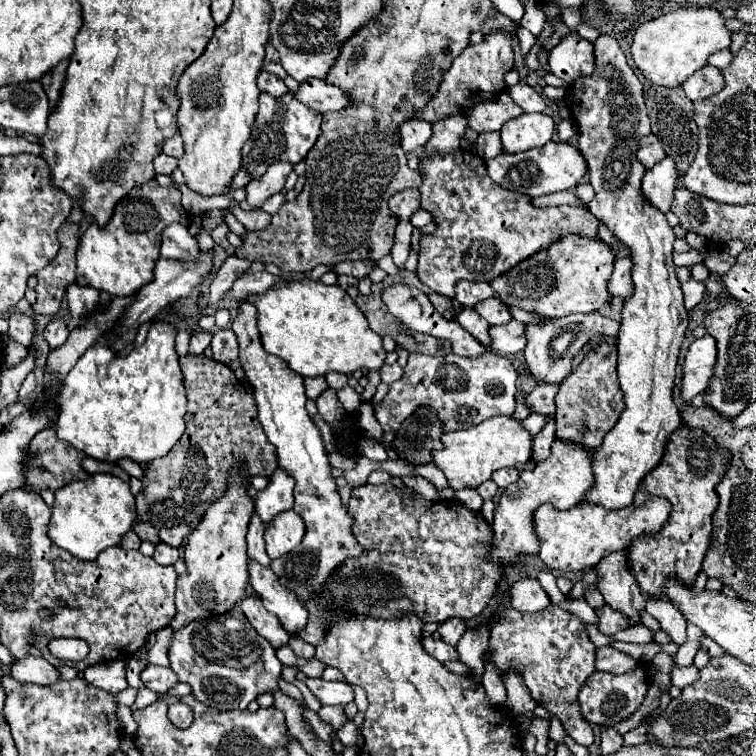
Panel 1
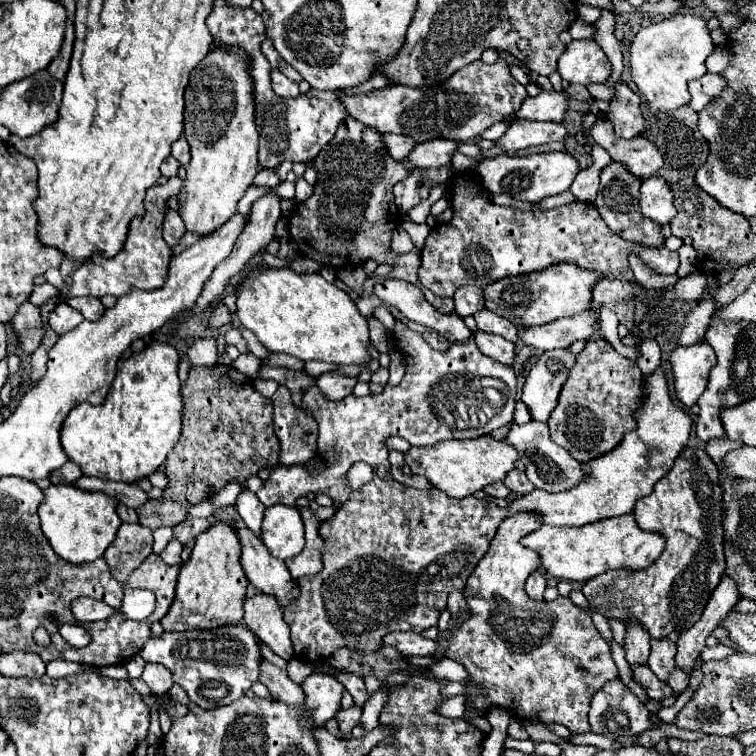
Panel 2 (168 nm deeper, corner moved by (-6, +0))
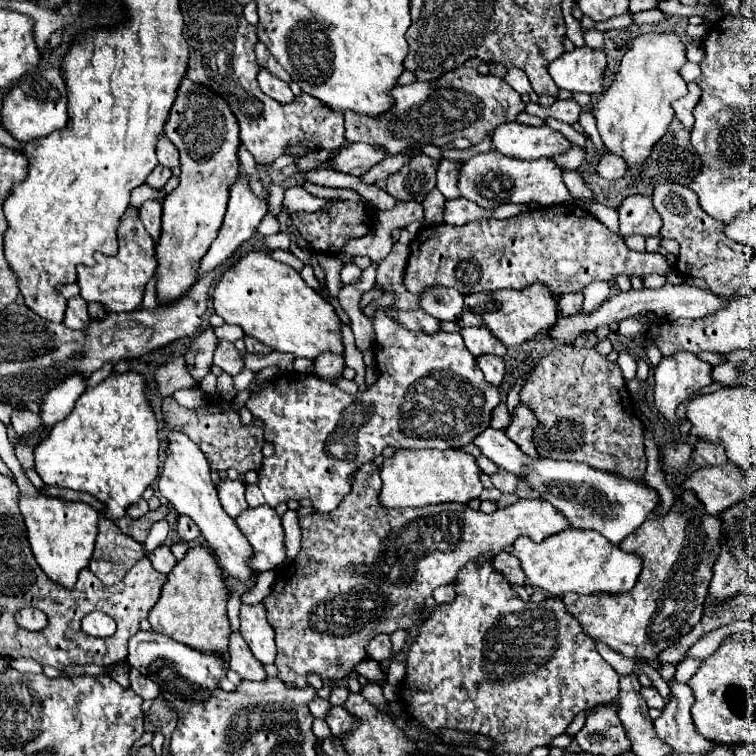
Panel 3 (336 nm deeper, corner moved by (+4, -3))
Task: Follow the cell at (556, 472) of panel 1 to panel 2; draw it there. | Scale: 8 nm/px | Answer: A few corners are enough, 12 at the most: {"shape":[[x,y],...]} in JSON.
{"shape":[[502,521],[466,581],[468,619],[444,657],[466,707],[590,731],[618,679],[610,645],[570,597],[526,595],[520,545]]}

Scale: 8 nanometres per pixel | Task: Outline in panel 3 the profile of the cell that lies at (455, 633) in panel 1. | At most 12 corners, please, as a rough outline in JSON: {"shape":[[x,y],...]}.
{"shape":[[442,586],[434,590],[438,604],[454,600],[454,586]]}

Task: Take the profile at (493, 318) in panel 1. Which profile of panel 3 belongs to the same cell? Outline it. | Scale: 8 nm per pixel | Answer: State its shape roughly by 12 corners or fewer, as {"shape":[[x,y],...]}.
{"shape":[[462,328],[474,356],[504,356],[506,346],[486,328]]}

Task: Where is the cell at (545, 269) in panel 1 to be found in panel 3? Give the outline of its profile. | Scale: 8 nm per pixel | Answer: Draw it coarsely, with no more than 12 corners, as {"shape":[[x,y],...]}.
{"shape":[[546,284],[464,296],[462,326],[520,346],[558,316]]}

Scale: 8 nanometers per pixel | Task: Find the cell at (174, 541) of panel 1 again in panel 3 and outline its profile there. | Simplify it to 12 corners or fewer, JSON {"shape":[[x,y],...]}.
{"shape":[[186,516],[178,518],[178,534],[184,542],[200,536],[198,526]]}

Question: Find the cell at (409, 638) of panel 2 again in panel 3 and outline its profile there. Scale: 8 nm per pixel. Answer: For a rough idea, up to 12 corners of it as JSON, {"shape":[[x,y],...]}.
{"shape":[[374,636],[366,654],[384,662],[392,658],[390,636]]}

